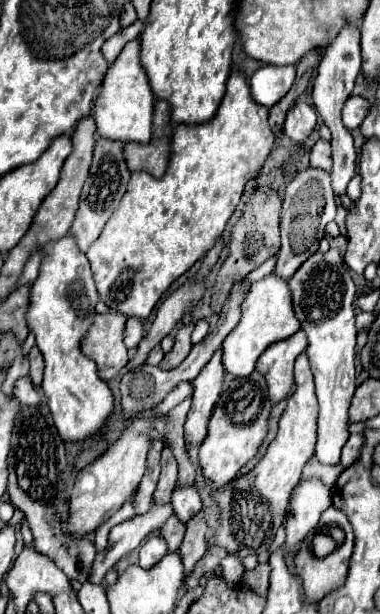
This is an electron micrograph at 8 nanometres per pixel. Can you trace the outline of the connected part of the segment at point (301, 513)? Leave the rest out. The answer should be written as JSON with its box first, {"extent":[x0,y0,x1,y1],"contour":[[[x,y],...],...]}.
{"extent":[285,480,331,550],"contour":[[[307,480],[299,484],[293,492],[291,514],[287,516],[287,540],[285,548],[293,550],[301,540],[317,526],[319,516],[331,506],[331,488],[323,486],[319,480]]]}

